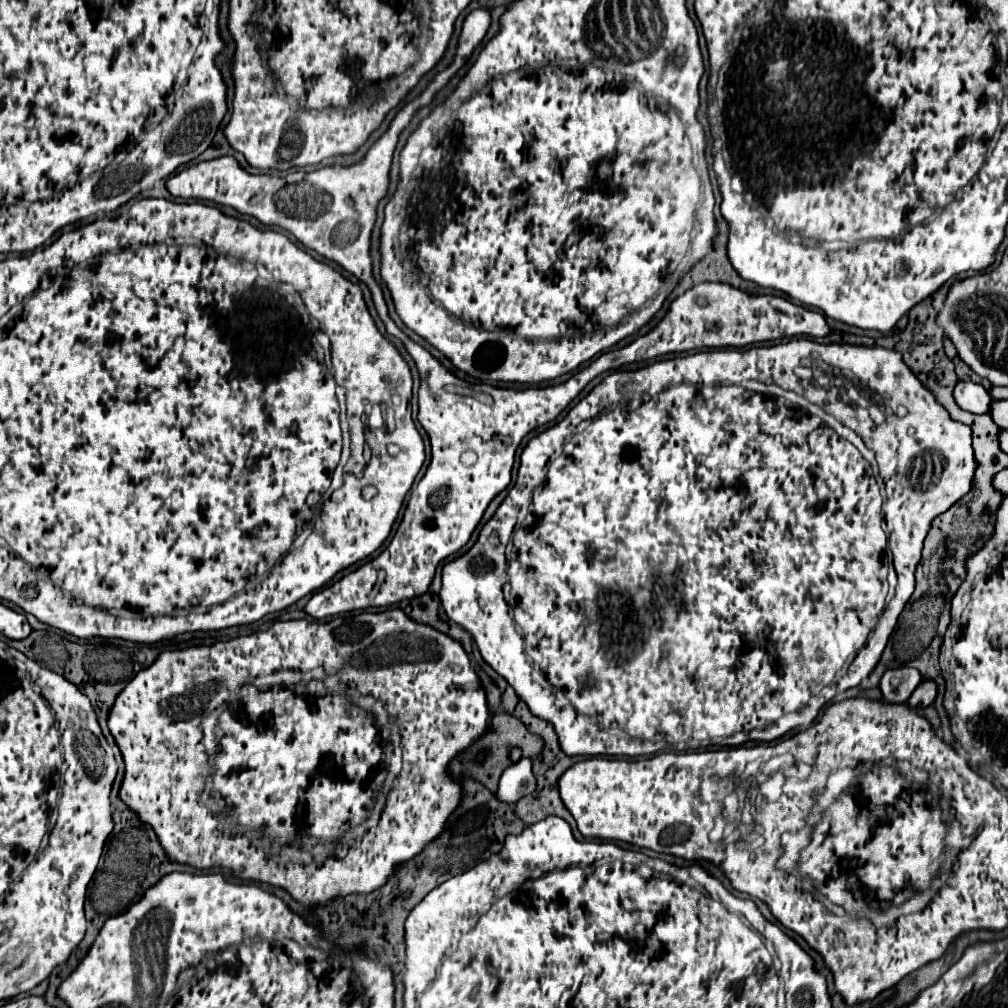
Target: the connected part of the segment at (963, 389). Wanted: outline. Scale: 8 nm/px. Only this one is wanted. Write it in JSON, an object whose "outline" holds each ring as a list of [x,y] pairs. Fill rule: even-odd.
{"outline":[[[957,382],[957,386],[953,388],[953,398],[959,408],[973,414],[985,414],[991,404],[989,392],[975,382]]]}

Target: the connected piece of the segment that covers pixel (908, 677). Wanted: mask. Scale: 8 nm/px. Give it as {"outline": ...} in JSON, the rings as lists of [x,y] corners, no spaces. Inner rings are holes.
{"outline":[[[897,668],[887,670],[881,678],[883,700],[889,704],[903,704],[911,696],[911,692],[921,682],[921,676],[915,668]]]}

